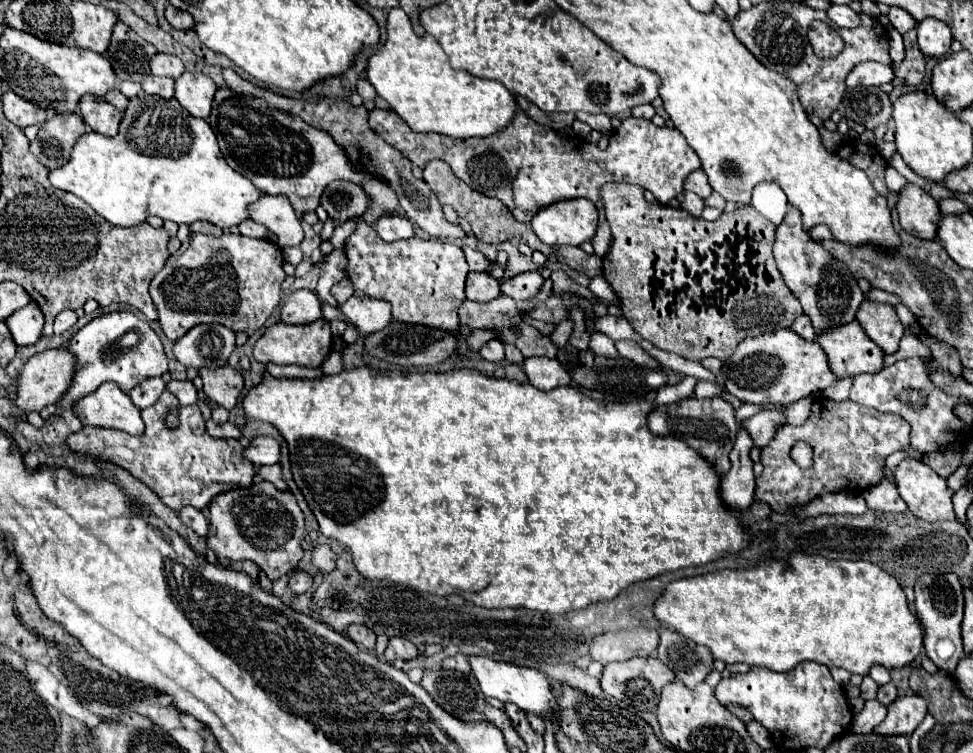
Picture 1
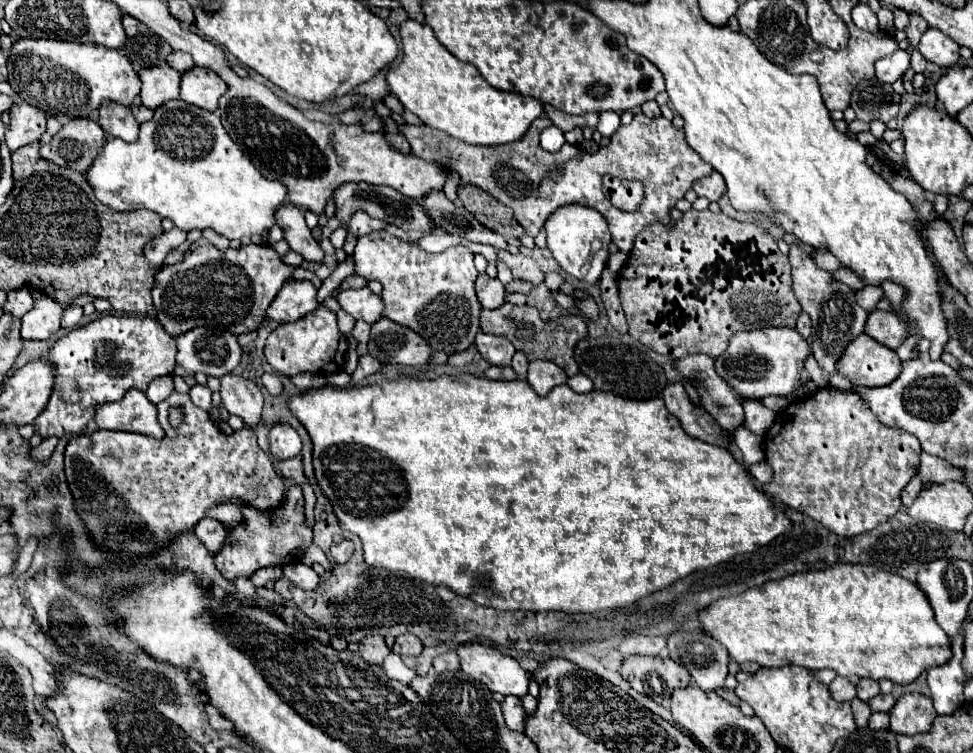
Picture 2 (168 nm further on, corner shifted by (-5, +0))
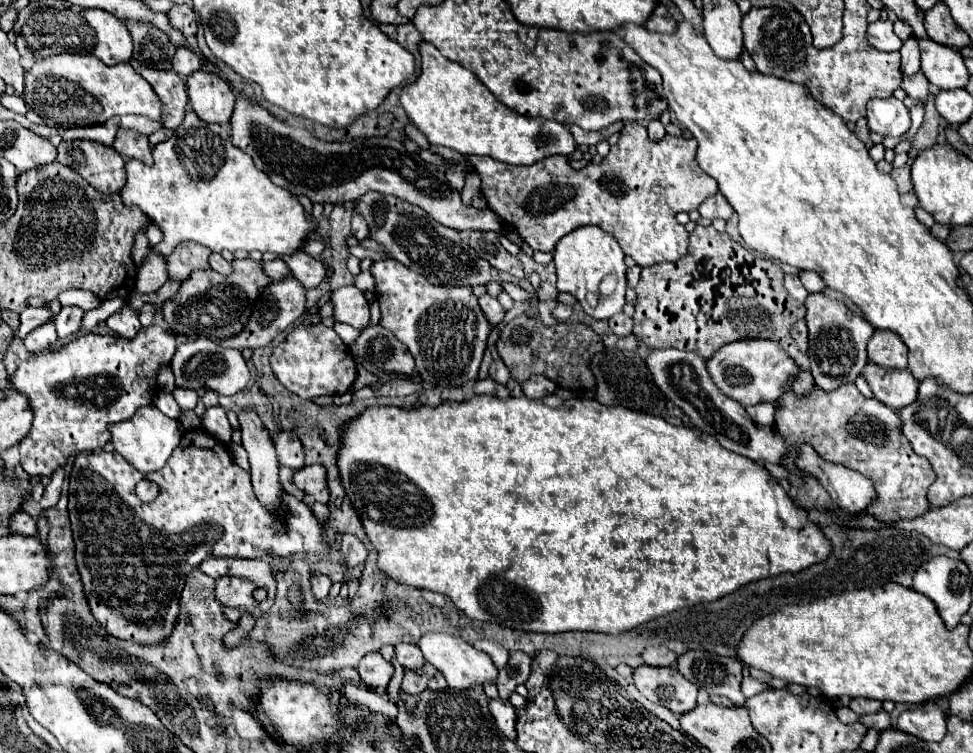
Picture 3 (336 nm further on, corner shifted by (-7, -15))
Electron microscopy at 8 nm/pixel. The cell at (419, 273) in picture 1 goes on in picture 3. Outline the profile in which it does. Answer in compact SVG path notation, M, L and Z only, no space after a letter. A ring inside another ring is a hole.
M392 259L376 261L370 271L374 273L374 279L376 279L376 299L382 311L380 325L392 331L414 355L416 375L420 375L424 385L428 387L464 387L466 383L476 381L478 367L482 363L488 335L490 335L490 323L486 321L472 289L470 287L450 287L448 289L448 287L432 285L428 279L424 279L416 271Z

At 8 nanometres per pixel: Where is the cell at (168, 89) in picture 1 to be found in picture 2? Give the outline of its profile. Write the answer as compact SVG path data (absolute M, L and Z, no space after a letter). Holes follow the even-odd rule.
M168 64L142 68L138 76L142 82L142 92L140 92L142 104L152 110L172 98L178 98L180 94L180 74Z

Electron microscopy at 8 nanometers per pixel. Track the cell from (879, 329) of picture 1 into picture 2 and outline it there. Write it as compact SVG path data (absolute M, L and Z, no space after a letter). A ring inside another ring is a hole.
M874 310L866 320L864 332L890 350L896 350L908 336L904 322L892 310Z

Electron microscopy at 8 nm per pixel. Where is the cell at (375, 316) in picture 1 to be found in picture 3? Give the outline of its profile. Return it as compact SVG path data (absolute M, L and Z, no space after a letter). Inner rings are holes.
M346 285L330 293L330 301L334 305L334 319L348 323L356 329L364 329L370 323L370 309L364 293L354 287Z

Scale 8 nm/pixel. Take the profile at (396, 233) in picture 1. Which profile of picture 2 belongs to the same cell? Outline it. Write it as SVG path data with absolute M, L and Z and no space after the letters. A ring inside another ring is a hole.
M356 212L350 222L348 222L348 232L352 232L354 236L364 236L366 232L376 232L376 230L384 230L386 222L384 220L376 220L370 218L366 212Z

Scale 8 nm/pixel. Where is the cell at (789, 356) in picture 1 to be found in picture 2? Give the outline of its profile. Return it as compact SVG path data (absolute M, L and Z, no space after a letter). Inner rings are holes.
M762 328L762 330L738 332L730 340L728 350L716 358L716 372L742 398L752 398L752 400L764 398L764 396L748 396L748 394L790 396L800 386L810 382L810 374L804 366L810 354L812 350L808 340L798 336L798 332L792 328Z

